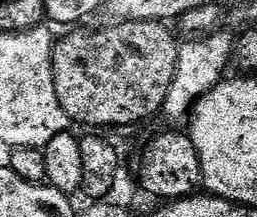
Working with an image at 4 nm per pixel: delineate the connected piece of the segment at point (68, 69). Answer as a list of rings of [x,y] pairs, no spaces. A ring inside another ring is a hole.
[[[124,21],[107,25],[98,32],[77,31],[65,42],[62,40],[58,59],[53,62],[53,71],[56,74],[58,99],[66,115],[74,122],[102,125],[100,128],[105,131],[112,130],[112,125],[137,125],[148,117],[157,117],[162,112],[177,71],[179,44],[168,27],[160,21]]]

